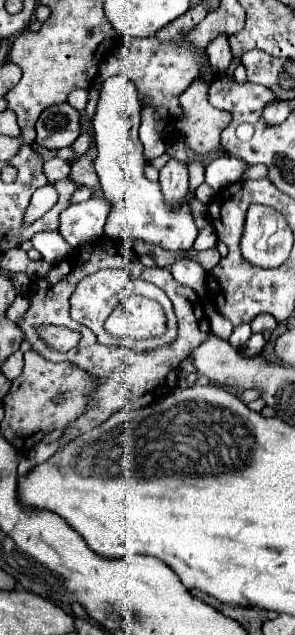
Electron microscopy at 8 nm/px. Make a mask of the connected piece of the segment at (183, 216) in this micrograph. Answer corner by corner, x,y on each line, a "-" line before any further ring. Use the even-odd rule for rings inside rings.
116,75
102,83
102,93
96,105
94,115
94,133
96,133
96,173
100,177
100,185
104,191
104,197
112,203
112,211
108,215
104,235
110,239
120,237
120,229
128,229
128,235
134,239
142,239
150,245
158,245
168,251
188,251
194,245
194,239
198,235
198,229
192,221
188,205
178,209
168,209
164,205
160,185
152,185
144,177
146,157
144,147
138,137
138,125
140,125
140,97
136,85
124,77

